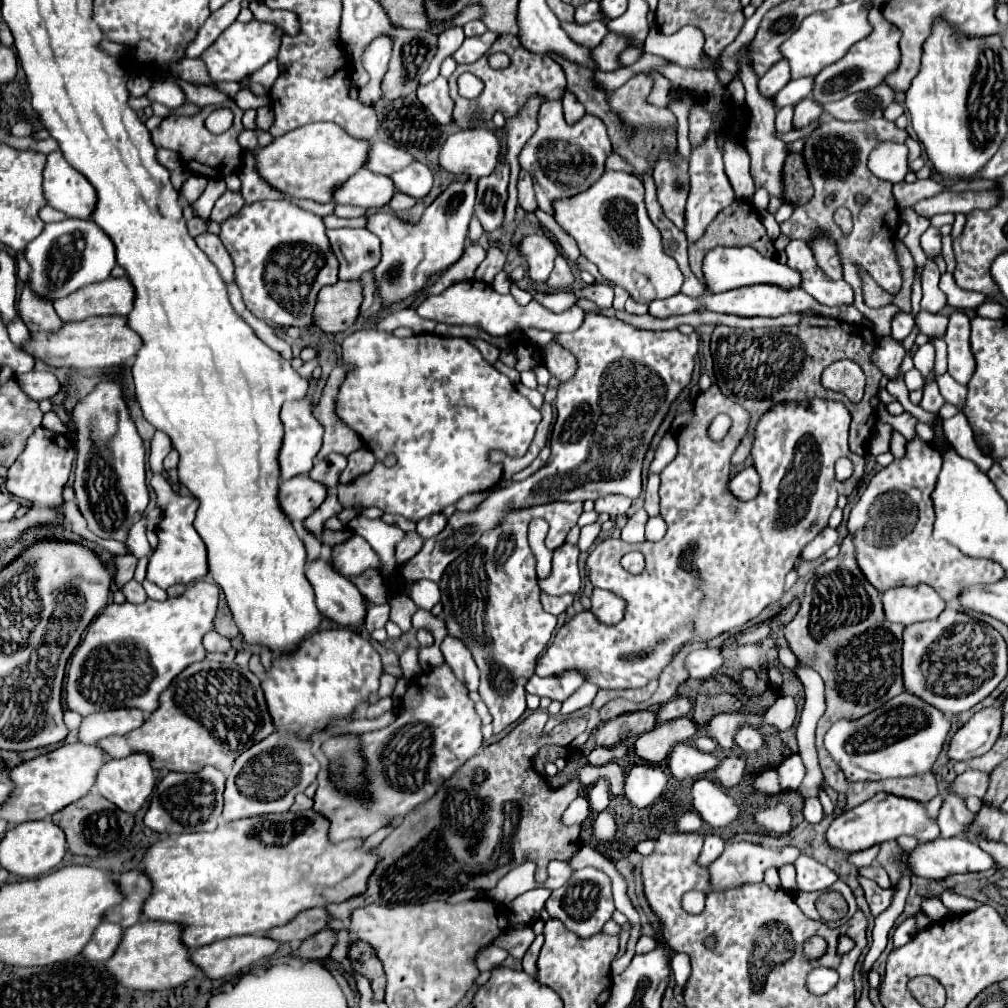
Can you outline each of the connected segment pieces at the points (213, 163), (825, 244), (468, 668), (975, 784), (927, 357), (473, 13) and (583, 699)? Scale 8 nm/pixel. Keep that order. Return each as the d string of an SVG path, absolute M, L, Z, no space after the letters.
M227 100L225 104L221 104L225 108L231 108L233 114L235 114L235 120L233 120L233 126L223 132L223 134L211 134L207 128L205 128L205 118L213 112L213 106L205 106L197 116L193 118L187 118L187 116L167 116L153 132L153 144L159 148L167 148L167 150L173 150L181 156L183 164L187 166L187 170L191 170L193 174L203 174L207 178L225 178L229 174L235 174L235 170L239 170L239 164L241 164L241 146L237 142L237 136L239 132L243 130L243 124L241 124L241 108L233 102L233 100Z
M817 236L811 244L813 252L815 252L815 258L821 266L821 270L833 278L833 280L841 280L841 266L839 266L839 256L837 256L837 248L829 244L829 240L825 236Z
M451 634L445 636L441 642L441 652L445 656L445 662L451 666L455 676L469 688L469 692L477 692L479 686L479 668L473 662L469 648L459 638L453 638Z
M977 770L966 771L957 776L951 784L951 792L959 796L985 796L985 790L989 786L989 774Z
M927 342L923 344L917 354L913 356L913 362L915 362L915 368L921 372L923 378L927 378L931 372L933 372L933 364L935 364L935 350L933 350L933 344Z
M471 6L471 8L467 8L455 22L453 22L453 26L465 26L467 22L471 22L471 20L475 20L475 18L479 18L479 14L483 14L481 12L481 8L477 8L477 6Z
M585 682L573 696L569 696L563 706L561 706L561 714L571 714L579 708L585 708L585 706L591 706L595 694L597 694L597 686L591 686L591 682Z

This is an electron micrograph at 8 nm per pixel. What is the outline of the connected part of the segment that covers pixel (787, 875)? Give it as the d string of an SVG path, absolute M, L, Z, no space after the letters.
M787 864L779 870L779 876L781 876L781 884L785 890L789 892L797 892L797 882L795 882L795 868L793 864Z

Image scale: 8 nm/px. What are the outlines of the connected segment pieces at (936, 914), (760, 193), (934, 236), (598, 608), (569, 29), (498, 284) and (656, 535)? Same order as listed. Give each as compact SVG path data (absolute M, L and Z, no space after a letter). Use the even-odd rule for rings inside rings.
M925 898L923 904L921 904L921 910L925 914L929 914L929 918L935 920L935 922L939 922L941 918L949 918L951 916L951 910L937 898Z
M759 188L752 199L752 204L757 211L760 211L768 207L769 201L770 197L766 189Z
M929 226L923 232L923 236L921 236L921 246L923 246L927 258L931 258L935 254L941 254L941 234L939 234L939 228Z
M595 588L591 594L591 604L591 612L603 624L617 624L625 616L625 600L621 600L617 594L611 594L609 590Z
M561 22L561 28L569 34L569 38L573 38L573 42L585 48L597 48L603 42L603 38L609 34L605 22L589 22L583 26L577 22L571 22L571 24Z
M499 272L497 276L495 276L495 280L493 280L493 284L491 284L499 294L509 294L509 286L511 286L511 280L509 280L509 276L505 274L505 272Z
M660 515L650 517L645 526L645 539L659 541L665 535L667 526Z

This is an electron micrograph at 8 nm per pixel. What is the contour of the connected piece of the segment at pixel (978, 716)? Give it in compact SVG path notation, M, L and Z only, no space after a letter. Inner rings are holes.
M983 708L975 712L949 740L949 760L971 760L983 756L997 742L1001 732L1001 708Z

